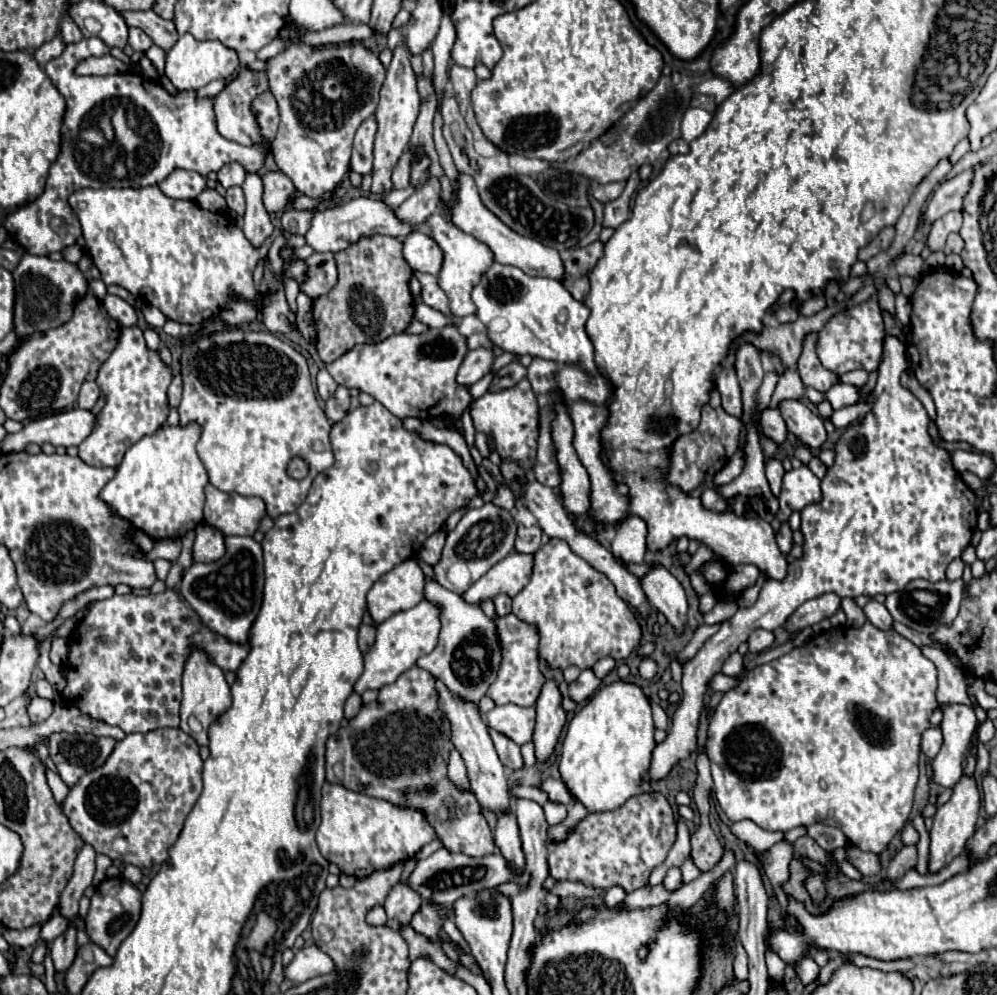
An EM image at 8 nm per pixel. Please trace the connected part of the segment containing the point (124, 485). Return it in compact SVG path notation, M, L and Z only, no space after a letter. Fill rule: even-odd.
M162 425L156 433L142 437L126 451L114 479L100 491L100 499L120 519L132 523L154 541L184 537L202 523L204 487L208 485L206 467L196 453L198 435L200 431L194 425Z

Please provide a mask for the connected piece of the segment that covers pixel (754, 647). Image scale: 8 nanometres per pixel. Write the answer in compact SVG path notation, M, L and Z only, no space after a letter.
M762 628L754 630L752 635L748 637L750 653L762 653L768 647L772 647L772 643L774 643L774 633L772 631L764 631Z

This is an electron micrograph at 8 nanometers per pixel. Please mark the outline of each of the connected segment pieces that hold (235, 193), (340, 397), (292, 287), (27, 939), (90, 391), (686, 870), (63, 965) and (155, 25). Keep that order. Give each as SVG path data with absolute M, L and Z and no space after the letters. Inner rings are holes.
M230 187L226 191L226 203L232 211L236 211L238 215L244 215L246 213L246 199L242 193L242 187Z
M338 387L334 397L330 397L326 403L324 403L324 411L326 411L326 417L330 421L340 421L350 409L350 391L346 387Z
M289 279L284 283L285 285L285 295L290 309L296 315L297 304L296 298L300 293L299 285L294 281L294 279Z
M34 925L34 927L30 927L30 929L22 929L22 931L6 929L6 931L4 931L4 939L6 939L10 945L16 945L16 947L36 945L36 943L38 943L38 927L40 927L40 925Z
M86 381L79 392L78 407L80 409L92 409L96 405L98 397L100 397L98 383L96 381Z
M692 859L684 861L684 865L680 867L680 871L682 871L682 879L684 879L684 883L690 883L690 881L694 881L694 879L700 875L700 869L692 863Z
M70 925L62 935L58 935L52 943L50 943L50 955L54 961L56 971L66 971L70 967L70 963L76 957L76 927Z
M120 11L120 15L128 23L128 27L140 27L164 51L168 51L178 39L174 23L162 19L154 11Z

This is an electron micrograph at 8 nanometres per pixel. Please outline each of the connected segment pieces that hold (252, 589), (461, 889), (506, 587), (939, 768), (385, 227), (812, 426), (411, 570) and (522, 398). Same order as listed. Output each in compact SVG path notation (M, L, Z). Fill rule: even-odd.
M226 537L224 545L226 553L218 561L192 563L186 569L180 581L180 595L190 607L194 607L194 611L198 611L206 627L220 635L226 635L230 641L246 643L250 627L262 607L262 591L266 579L262 563L262 545L252 537Z
M444 847L434 851L430 857L416 861L414 871L406 879L406 883L416 893L420 893L420 897L424 901L434 901L440 905L452 905L460 897L478 893L482 889L492 889L504 881L514 881L514 871L510 871L510 867L506 867L506 861L500 853L492 853L492 855L486 855L482 859L474 859L468 855L450 853Z
M510 553L506 559L498 561L484 577L480 577L468 591L462 593L462 599L468 605L480 605L488 599L494 599L500 593L506 593L508 597L514 597L518 591L522 591L522 587L526 587L528 583L528 575L532 573L532 555L522 555L522 553Z
M946 705L942 709L944 745L934 757L934 779L944 787L954 787L962 779L962 759L966 745L976 729L976 713L970 705Z
M358 197L352 199L340 207L332 207L326 211L318 211L312 219L312 227L306 233L306 241L310 247L314 247L314 251L322 253L322 251L344 251L350 245L358 243L362 237L372 237L372 235L390 235L390 237L406 237L410 231L414 231L414 227L400 223L394 217L394 211L386 207L384 201L372 199L372 197Z
M782 401L778 405L782 417L786 419L788 431L794 433L806 447L820 449L826 443L826 429L823 420L814 415L800 401Z
M414 559L402 561L392 571L384 573L368 591L368 611L374 623L382 623L388 617L412 609L418 605L424 587L424 573Z
M522 379L516 387L500 393L484 393L476 403L472 403L470 409L476 431L490 433L494 437L496 451L502 459L514 459L524 469L534 465L538 445L538 403L528 379Z

